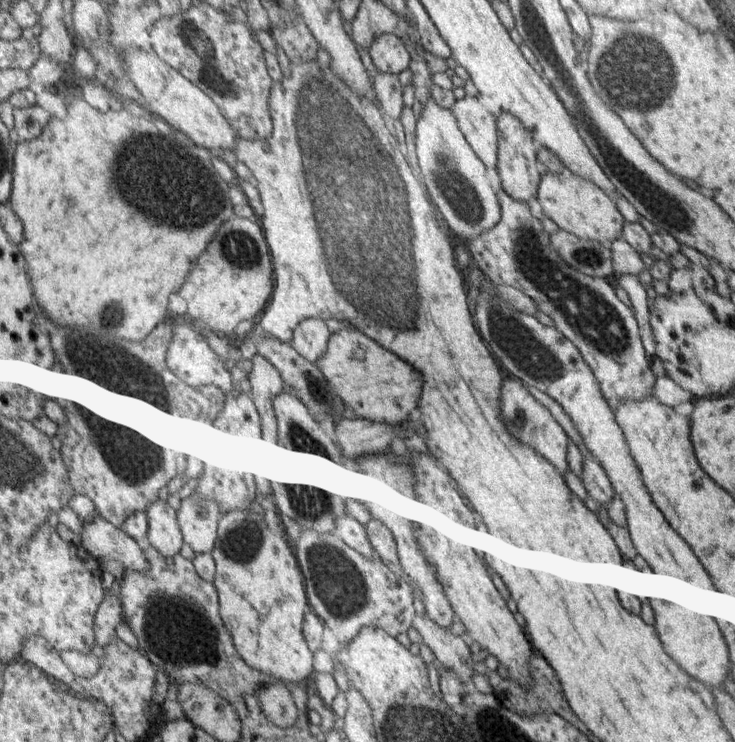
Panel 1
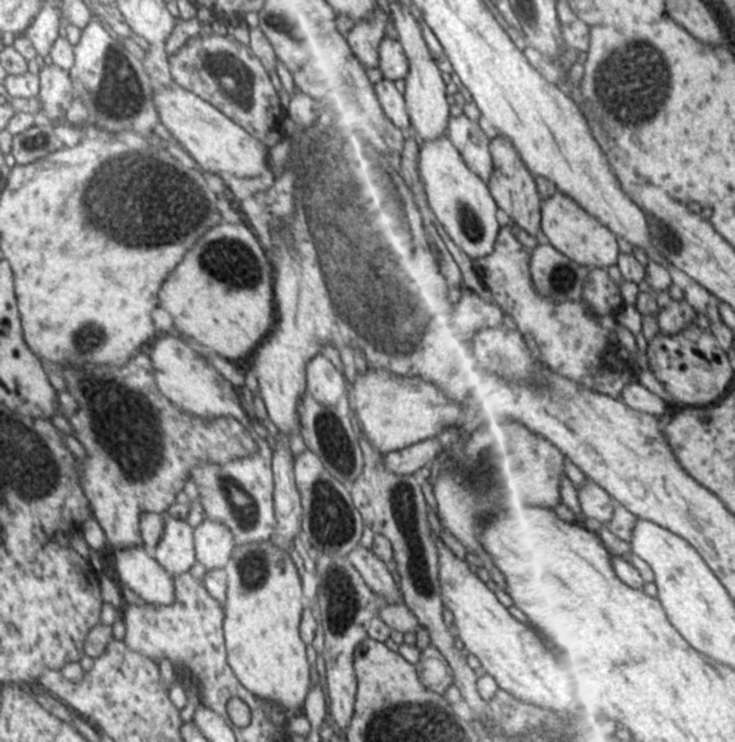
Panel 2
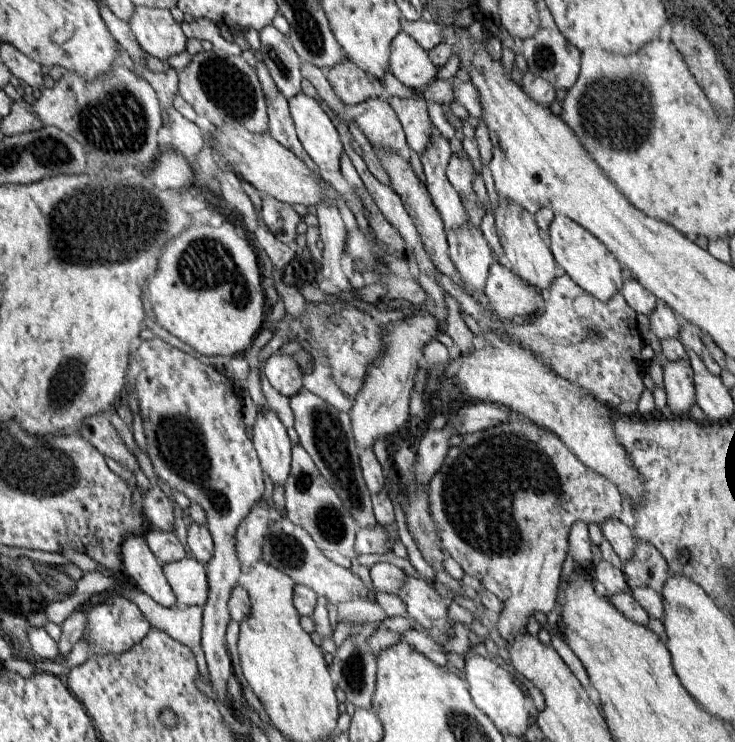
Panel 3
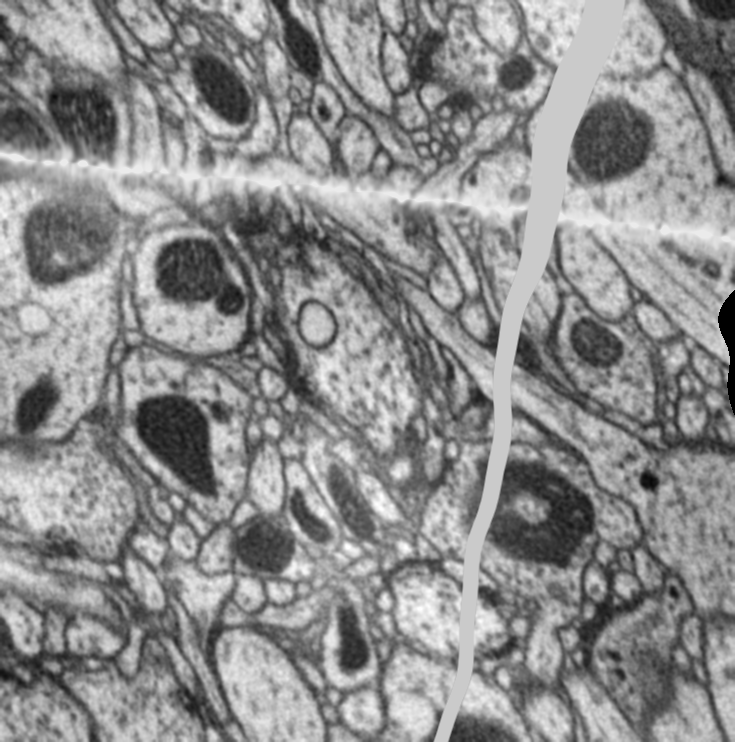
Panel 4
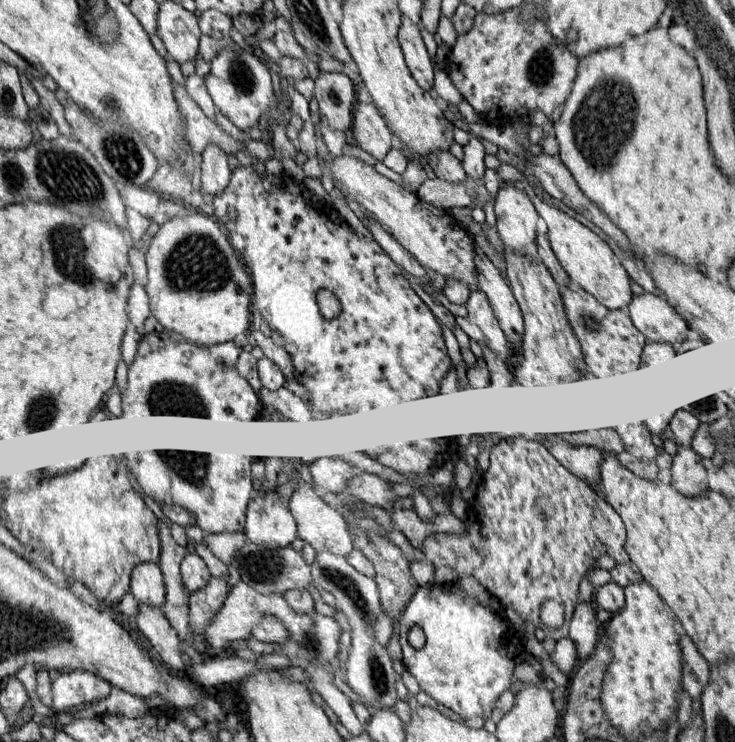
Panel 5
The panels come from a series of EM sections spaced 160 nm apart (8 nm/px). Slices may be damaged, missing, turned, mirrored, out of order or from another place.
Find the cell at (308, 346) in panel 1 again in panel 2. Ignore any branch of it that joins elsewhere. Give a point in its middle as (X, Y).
(323, 379)

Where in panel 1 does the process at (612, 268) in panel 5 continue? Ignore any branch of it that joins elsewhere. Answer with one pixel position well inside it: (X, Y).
(577, 205)

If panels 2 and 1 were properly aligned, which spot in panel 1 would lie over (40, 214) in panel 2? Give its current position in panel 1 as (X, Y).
(47, 200)

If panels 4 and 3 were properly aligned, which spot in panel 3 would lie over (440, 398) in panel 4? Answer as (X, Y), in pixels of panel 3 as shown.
(453, 394)

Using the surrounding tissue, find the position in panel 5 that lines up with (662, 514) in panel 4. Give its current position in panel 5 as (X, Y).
(652, 526)

